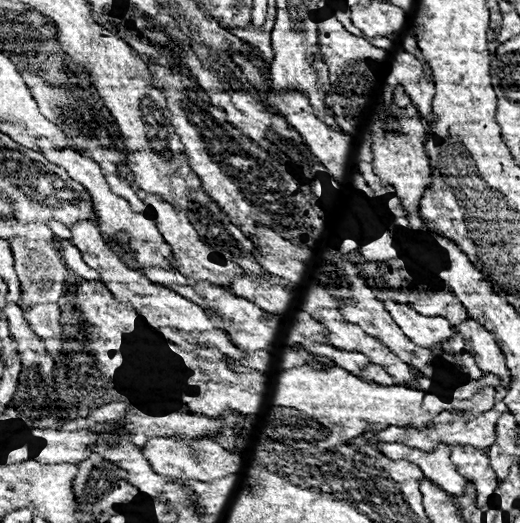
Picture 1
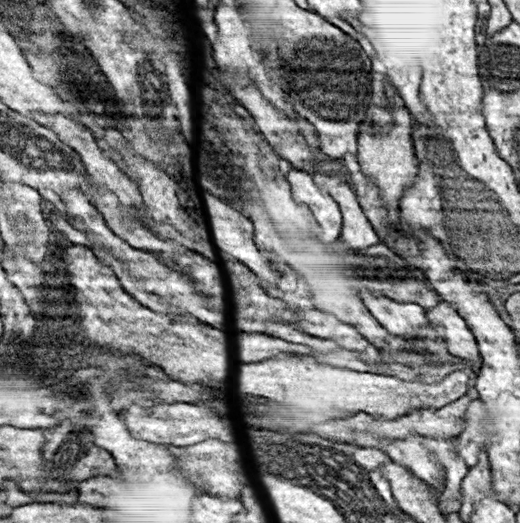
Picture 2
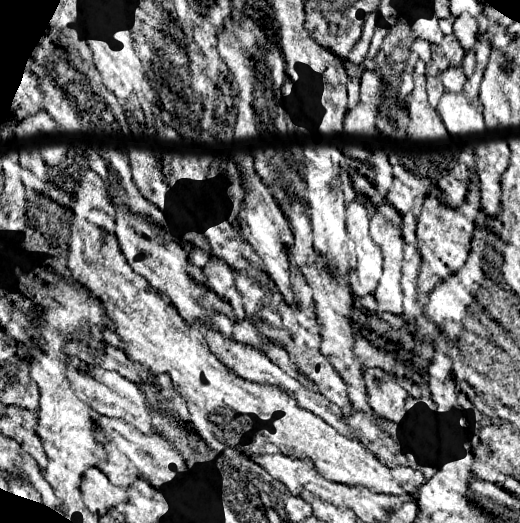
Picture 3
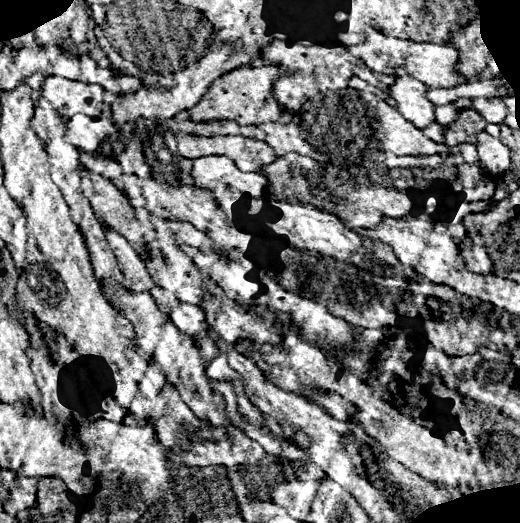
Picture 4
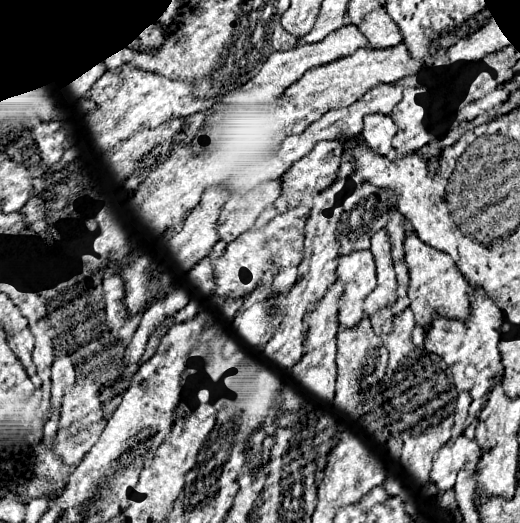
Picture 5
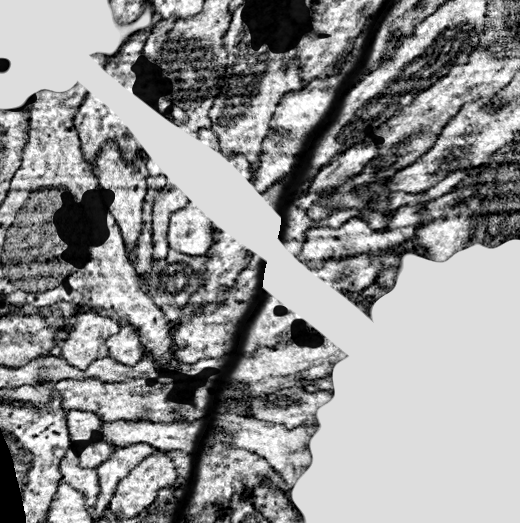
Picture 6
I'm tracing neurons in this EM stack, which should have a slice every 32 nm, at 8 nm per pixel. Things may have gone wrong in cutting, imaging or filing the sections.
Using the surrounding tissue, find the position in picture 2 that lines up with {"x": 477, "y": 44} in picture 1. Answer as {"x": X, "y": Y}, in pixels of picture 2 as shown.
{"x": 465, "y": 35}

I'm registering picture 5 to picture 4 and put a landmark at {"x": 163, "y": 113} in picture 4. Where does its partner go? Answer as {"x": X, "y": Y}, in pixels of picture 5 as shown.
{"x": 410, "y": 210}

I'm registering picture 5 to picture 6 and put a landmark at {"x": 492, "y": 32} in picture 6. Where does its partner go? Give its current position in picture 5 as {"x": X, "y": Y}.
{"x": 171, "y": 515}

